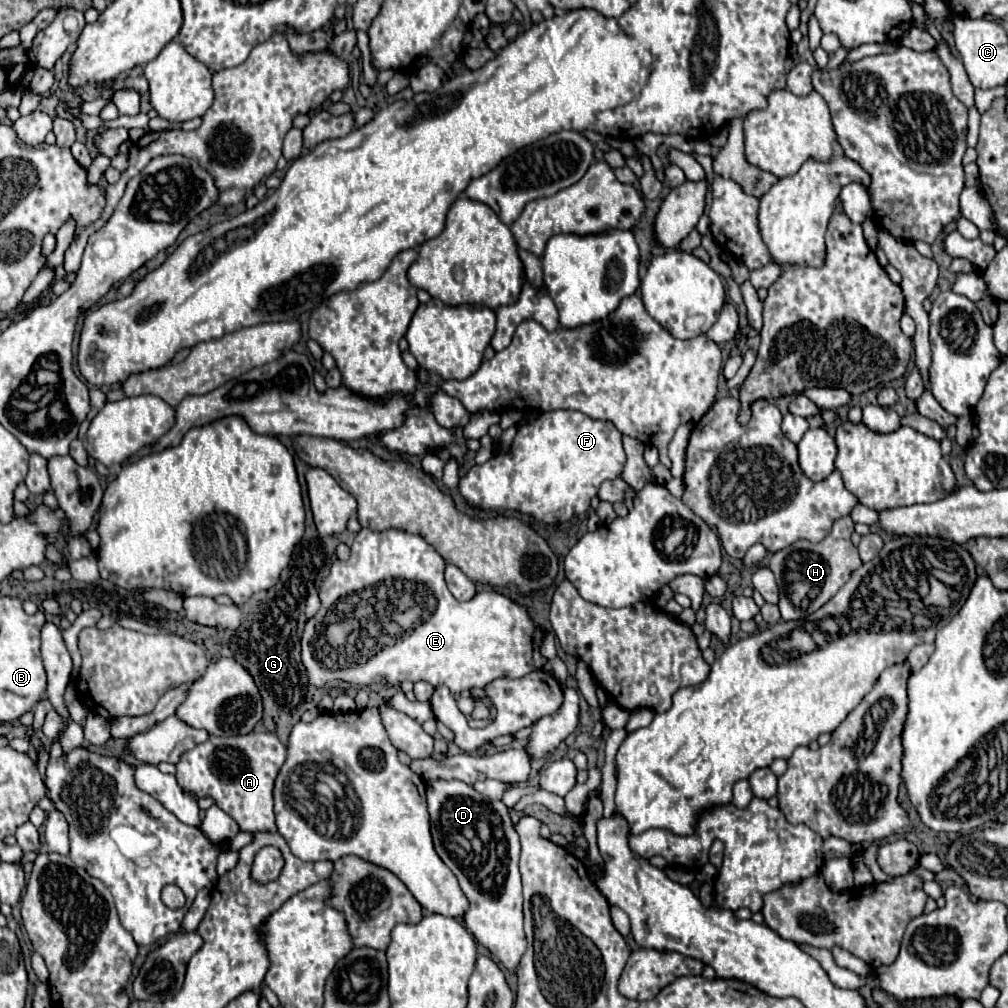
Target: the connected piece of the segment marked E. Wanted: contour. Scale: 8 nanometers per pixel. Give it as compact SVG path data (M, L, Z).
M360 530L350 546L350 558L346 562L336 560L332 564L332 570L328 574L328 578L322 582L320 586L320 600L322 606L316 612L316 616L308 618L304 628L302 628L302 640L300 640L300 656L302 656L302 666L306 668L308 674L308 682L314 686L324 686L332 680L344 680L352 686L370 686L378 682L388 682L388 684L400 684L404 680L410 682L418 682L424 680L428 684L436 686L448 686L450 694L462 692L462 690L470 690L470 688L484 688L488 682L492 682L494 678L522 678L526 676L530 670L540 670L544 666L544 658L540 654L540 646L544 640L544 632L530 620L528 612L524 608L520 608L518 604L514 604L510 598L498 594L498 592L480 592L476 594L472 600L468 602L458 602L444 580L444 568L446 562L442 560L442 556L422 538L422 536L414 536L408 534L404 530L386 530L386 532L372 532L372 530Z

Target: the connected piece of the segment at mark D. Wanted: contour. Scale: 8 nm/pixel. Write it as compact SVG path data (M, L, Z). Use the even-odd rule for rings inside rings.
M458 780L428 782L426 794L434 848L458 878L470 902L470 910L464 916L466 930L490 950L502 968L516 972L526 952L526 936L522 928L522 884L518 872L520 842L518 834L514 834L510 810L502 802L492 802Z

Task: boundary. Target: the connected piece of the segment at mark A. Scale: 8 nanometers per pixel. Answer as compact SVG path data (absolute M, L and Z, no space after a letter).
M250 732L246 736L214 738L208 736L204 744L194 746L176 764L176 778L180 786L194 792L198 798L212 796L222 810L226 810L246 832L276 832L274 830L274 778L286 760L286 746L276 734Z

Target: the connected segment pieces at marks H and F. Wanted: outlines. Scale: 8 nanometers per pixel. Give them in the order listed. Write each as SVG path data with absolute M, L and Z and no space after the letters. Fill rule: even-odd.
M844 516L834 522L832 532L818 544L808 540L798 540L792 546L774 552L770 556L770 570L776 576L780 590L780 614L782 620L802 620L822 608L850 578L850 574L862 566L856 546L850 542L854 532L854 522L850 516Z
M554 410L542 412L536 422L520 426L508 452L496 452L488 462L474 464L458 482L458 490L468 506L498 512L516 510L532 516L544 524L560 524L578 516L590 508L590 500L598 494L604 480L614 480L622 474L626 464L626 454L622 448L622 434L612 422L586 418L582 412L574 410Z

